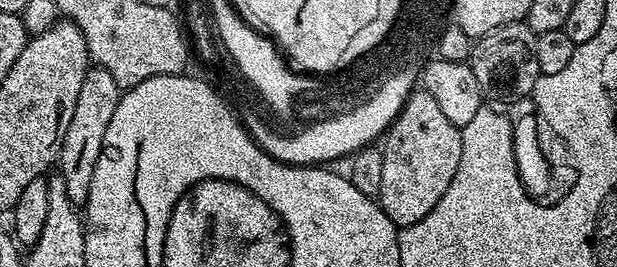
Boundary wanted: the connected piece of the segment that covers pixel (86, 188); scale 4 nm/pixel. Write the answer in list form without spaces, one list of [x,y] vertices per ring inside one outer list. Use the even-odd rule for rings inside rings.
[[[92,67],[82,79],[78,104],[74,106],[70,127],[66,127],[66,139],[62,139],[58,158],[58,176],[62,183],[66,183],[66,195],[78,207],[83,206],[90,195],[90,179],[94,179],[94,167],[102,151],[102,139],[106,135],[106,127],[110,127],[110,119],[114,119],[114,111],[118,111],[121,96],[120,85],[110,71]]]

